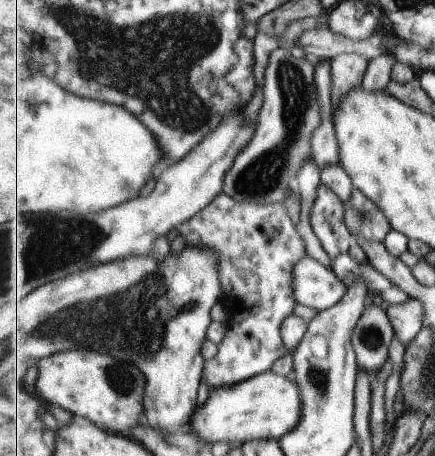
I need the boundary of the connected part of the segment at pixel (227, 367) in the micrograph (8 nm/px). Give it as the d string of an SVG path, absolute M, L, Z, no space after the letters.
M222 192L197 217L180 226L178 233L185 239L186 246L210 250L217 255L219 278L223 287L222 303L230 310L228 330L219 344L219 352L213 360L205 363L203 380L207 383L208 390L230 388L271 371L280 358L290 353L282 335L282 324L288 316L294 314L294 308L299 304L295 295L294 270L308 254L306 242L300 236L296 222L288 216L282 203L254 205L237 202Z

